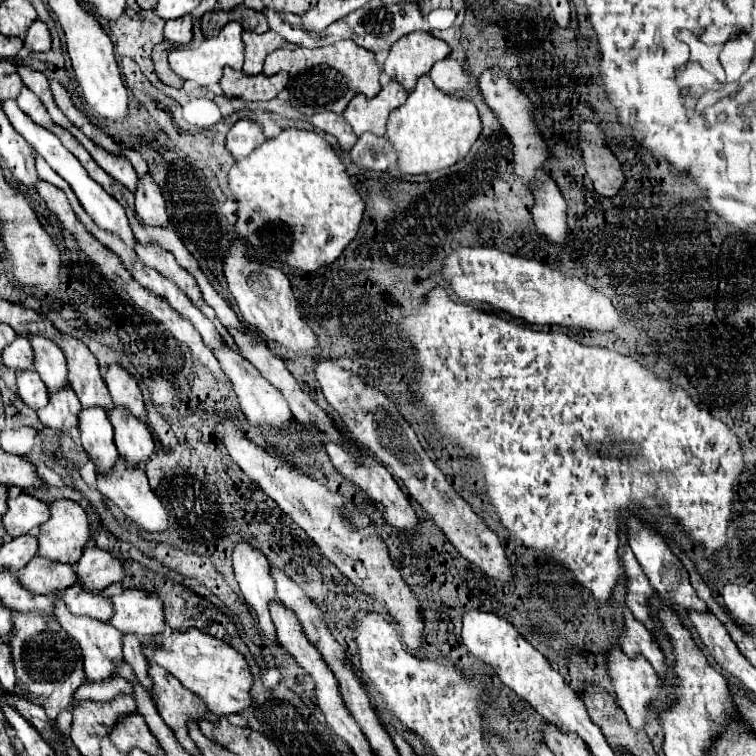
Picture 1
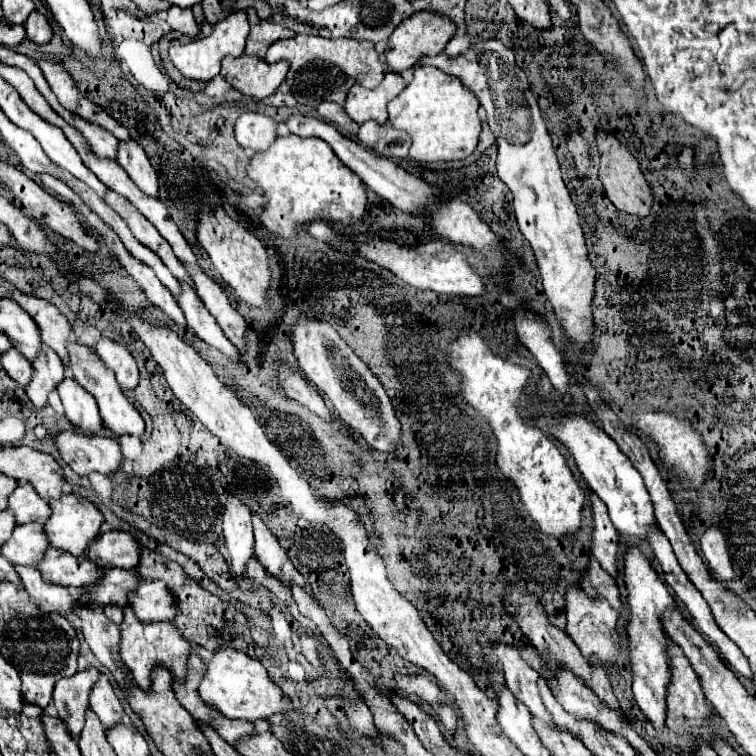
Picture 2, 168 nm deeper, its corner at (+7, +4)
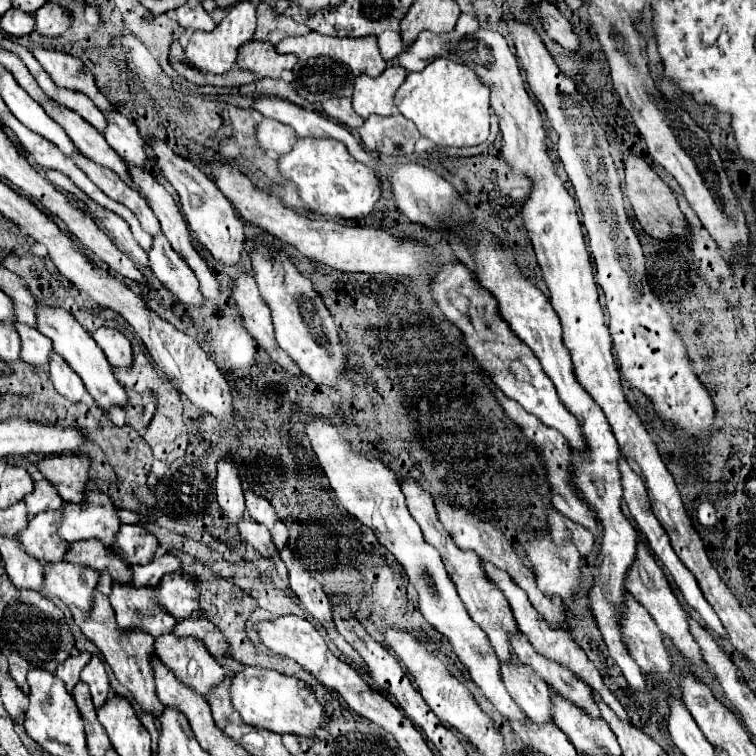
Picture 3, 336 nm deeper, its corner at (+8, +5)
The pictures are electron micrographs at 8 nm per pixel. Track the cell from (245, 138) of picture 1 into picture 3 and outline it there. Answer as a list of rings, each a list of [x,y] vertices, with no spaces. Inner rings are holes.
[[[264,118],[256,126],[256,140],[264,152],[268,152],[272,156],[280,156],[292,148],[296,134],[292,128],[280,124],[278,120]]]

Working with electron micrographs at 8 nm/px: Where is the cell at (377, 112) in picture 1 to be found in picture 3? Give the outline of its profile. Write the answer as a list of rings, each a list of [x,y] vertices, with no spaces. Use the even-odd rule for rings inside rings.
[[[400,66],[386,68],[378,78],[370,76],[358,76],[354,84],[352,104],[354,112],[362,118],[368,118],[370,114],[390,116],[394,108],[394,92],[402,86],[406,80],[406,72]]]

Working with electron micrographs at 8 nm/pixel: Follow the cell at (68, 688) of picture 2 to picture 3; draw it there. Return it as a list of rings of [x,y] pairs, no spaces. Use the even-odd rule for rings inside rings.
[[[80,652],[76,656],[70,656],[64,664],[60,664],[60,668],[56,670],[56,676],[66,684],[66,690],[72,692],[74,686],[80,682],[80,672],[84,670],[84,666],[88,664],[90,654],[88,652]]]

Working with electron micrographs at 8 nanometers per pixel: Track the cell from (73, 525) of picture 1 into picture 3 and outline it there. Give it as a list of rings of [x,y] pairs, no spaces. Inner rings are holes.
[[[86,490],[80,504],[62,506],[62,522],[58,536],[66,542],[96,538],[104,546],[112,546],[120,518],[110,498],[98,490]]]

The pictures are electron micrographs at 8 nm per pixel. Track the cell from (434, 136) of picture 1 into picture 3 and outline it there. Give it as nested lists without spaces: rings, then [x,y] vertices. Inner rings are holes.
[[[438,58],[428,64],[422,72],[408,74],[406,82],[394,96],[398,112],[412,120],[420,134],[432,140],[440,148],[462,148],[478,146],[488,138],[490,130],[490,90],[476,78],[476,74],[452,60]]]

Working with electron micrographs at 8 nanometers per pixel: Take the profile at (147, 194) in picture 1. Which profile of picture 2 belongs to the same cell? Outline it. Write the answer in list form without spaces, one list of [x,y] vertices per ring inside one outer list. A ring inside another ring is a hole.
[[[129,139],[129,141],[119,141],[117,145],[117,163],[129,173],[133,183],[147,195],[157,197],[157,173],[153,165],[149,163],[149,157],[145,149]]]

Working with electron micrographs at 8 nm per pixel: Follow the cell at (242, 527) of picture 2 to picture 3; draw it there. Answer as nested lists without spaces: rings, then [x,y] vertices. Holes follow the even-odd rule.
[[[230,460],[218,462],[218,476],[216,476],[216,496],[222,508],[222,514],[238,526],[238,522],[246,516],[244,506],[244,492],[238,478],[238,468]]]

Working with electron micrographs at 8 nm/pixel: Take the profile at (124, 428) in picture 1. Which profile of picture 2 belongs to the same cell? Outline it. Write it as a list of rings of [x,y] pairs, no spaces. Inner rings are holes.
[[[69,341],[67,345],[67,351],[69,351],[69,369],[73,373],[73,377],[95,397],[97,405],[99,405],[99,413],[101,413],[101,419],[103,423],[113,431],[113,433],[119,433],[119,435],[125,435],[125,433],[143,433],[145,429],[145,421],[143,417],[139,415],[139,411],[127,401],[127,397],[123,395],[121,387],[117,385],[115,377],[113,377],[113,371],[109,367],[105,367],[95,349],[91,347],[85,347],[77,341]]]

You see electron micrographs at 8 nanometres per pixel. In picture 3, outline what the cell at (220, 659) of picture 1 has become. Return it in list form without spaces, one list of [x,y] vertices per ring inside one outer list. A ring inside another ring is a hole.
[[[242,666],[242,670],[230,676],[230,698],[232,706],[238,710],[246,724],[256,728],[272,730],[278,734],[300,734],[310,736],[314,728],[324,726],[326,714],[318,704],[312,688],[292,676],[284,676],[276,670],[266,670],[258,666]]]

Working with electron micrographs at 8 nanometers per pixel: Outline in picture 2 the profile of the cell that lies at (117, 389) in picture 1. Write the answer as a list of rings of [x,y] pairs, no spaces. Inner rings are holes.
[[[99,339],[97,345],[95,345],[95,351],[99,355],[99,359],[115,371],[115,377],[117,377],[117,383],[121,389],[135,389],[137,383],[139,383],[139,369],[137,369],[137,363],[131,355],[131,351],[113,341],[113,339]]]

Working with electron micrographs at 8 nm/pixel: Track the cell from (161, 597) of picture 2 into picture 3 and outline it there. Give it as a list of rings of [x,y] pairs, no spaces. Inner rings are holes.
[[[174,572],[154,586],[154,600],[176,620],[186,620],[198,610],[198,592],[186,574]]]

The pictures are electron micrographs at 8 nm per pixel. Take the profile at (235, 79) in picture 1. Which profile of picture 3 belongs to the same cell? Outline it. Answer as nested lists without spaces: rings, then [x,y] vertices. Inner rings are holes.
[[[246,42],[236,58],[238,68],[250,70],[262,78],[280,78],[282,70],[292,70],[296,64],[294,54],[278,54],[268,42]]]

